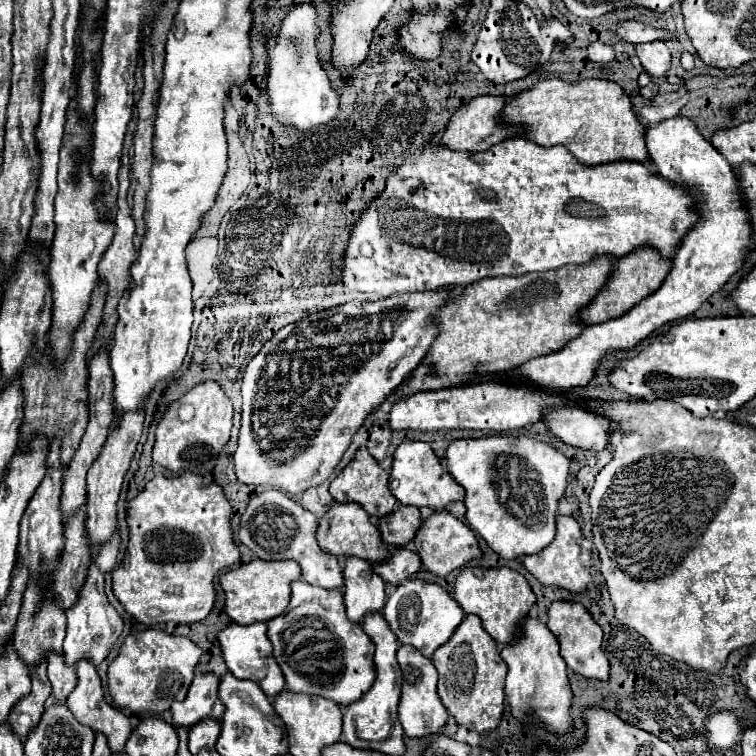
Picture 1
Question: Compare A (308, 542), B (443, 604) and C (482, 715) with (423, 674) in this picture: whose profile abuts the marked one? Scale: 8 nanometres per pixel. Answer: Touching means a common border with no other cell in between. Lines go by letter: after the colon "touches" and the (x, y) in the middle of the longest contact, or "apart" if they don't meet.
A: apart
B: touches (417, 650)
C: touches (436, 688)

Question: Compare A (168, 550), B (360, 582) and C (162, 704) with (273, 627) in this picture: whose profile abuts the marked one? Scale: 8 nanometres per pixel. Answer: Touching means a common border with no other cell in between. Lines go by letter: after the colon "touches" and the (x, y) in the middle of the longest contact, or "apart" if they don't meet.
A: apart
B: touches (345, 610)
C: apart

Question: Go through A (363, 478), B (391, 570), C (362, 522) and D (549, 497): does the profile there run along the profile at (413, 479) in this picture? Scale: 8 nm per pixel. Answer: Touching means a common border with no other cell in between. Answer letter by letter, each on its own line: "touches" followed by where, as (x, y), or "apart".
A: touches (390, 490)
B: apart
C: apart
D: touches (458, 483)

